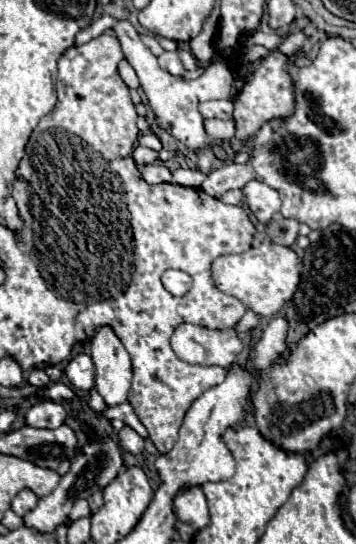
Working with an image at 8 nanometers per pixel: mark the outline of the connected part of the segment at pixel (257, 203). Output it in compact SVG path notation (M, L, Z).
M250 181L242 191L246 195L250 211L260 223L270 223L272 217L280 211L280 197L272 187L260 181Z

